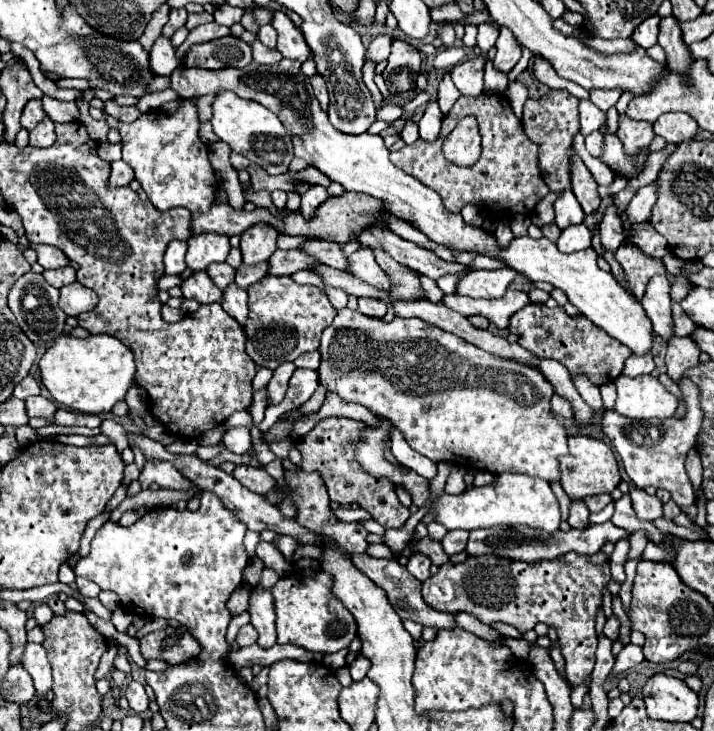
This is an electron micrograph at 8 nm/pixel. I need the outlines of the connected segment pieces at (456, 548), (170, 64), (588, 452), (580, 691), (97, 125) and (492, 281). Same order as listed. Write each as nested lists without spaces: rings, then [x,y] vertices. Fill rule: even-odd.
[[[456,529],[456,531],[448,531],[442,539],[442,547],[448,555],[454,555],[454,553],[462,553],[466,549],[466,543],[468,543],[468,531],[464,529]]]
[[[164,37],[156,39],[156,43],[150,49],[150,69],[156,75],[170,75],[180,61],[174,55],[174,49],[170,45],[170,39],[164,41]]]
[[[572,435],[568,437],[568,455],[560,457],[560,483],[562,489],[566,491],[566,495],[570,499],[584,499],[590,495],[600,495],[600,493],[612,493],[618,483],[620,483],[620,471],[618,471],[618,463],[616,457],[612,453],[612,449],[594,437],[586,437],[586,435]]]
[[[581,684],[571,689],[571,703],[575,710],[580,709],[583,703],[583,698],[587,694],[587,692],[588,688],[585,684]]]
[[[82,94],[78,95],[76,104],[80,111],[80,122],[86,127],[91,139],[98,141],[99,144],[106,143],[109,128],[104,119],[96,120],[90,117],[89,102],[84,101]]]
[[[502,267],[502,269],[478,269],[468,273],[458,283],[458,293],[468,295],[472,299],[496,299],[504,295],[504,291],[514,283],[516,271]]]

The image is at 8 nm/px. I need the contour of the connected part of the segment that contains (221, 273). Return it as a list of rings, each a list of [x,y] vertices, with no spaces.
[[[212,263],[208,267],[208,275],[220,289],[226,289],[234,281],[234,269],[228,263]]]

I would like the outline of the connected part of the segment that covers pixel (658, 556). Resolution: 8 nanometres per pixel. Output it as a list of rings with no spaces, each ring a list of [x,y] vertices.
[[[648,543],[644,553],[642,553],[642,559],[652,559],[652,561],[672,561],[672,547],[666,543],[666,545],[652,545]]]

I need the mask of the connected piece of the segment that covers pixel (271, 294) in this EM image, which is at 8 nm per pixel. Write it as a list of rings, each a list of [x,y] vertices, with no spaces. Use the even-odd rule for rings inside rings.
[[[268,275],[246,291],[250,295],[250,315],[244,325],[246,353],[258,367],[276,369],[284,361],[294,361],[302,353],[318,349],[322,331],[336,315],[336,309],[330,305],[324,291],[314,285],[298,285],[292,277]]]

